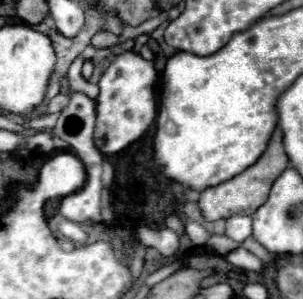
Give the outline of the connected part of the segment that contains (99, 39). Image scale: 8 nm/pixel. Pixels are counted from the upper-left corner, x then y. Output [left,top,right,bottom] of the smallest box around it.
[92,31,120,49]

